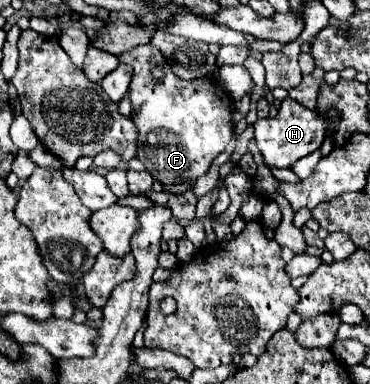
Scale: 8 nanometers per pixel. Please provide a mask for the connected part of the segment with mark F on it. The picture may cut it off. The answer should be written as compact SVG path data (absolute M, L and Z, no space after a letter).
M150 44L138 46L118 58L134 68L128 96L134 108L130 118L140 134L138 160L162 184L196 184L234 138L232 98L222 86L204 78L192 82L180 80L164 60L156 60L164 56Z

